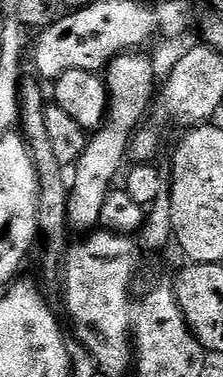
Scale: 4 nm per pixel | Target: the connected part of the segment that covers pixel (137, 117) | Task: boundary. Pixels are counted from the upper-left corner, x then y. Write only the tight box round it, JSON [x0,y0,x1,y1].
[68,50,156,234]

